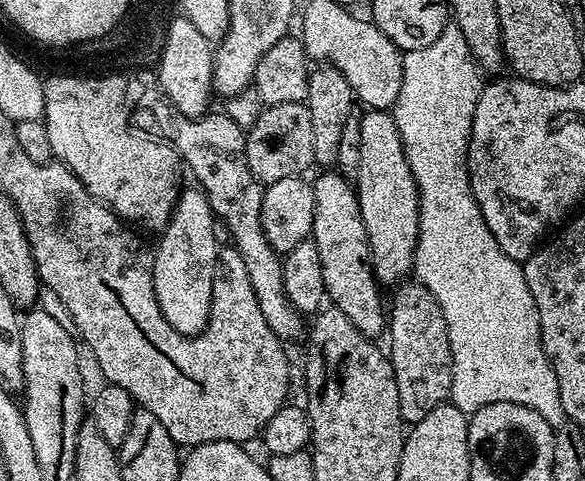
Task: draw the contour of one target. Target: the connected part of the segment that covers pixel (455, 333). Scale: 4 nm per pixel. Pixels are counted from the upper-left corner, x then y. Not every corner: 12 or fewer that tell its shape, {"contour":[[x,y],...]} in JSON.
{"contour":[[448,23],[392,110],[449,400],[568,421],[521,264],[470,186],[483,74]]}

